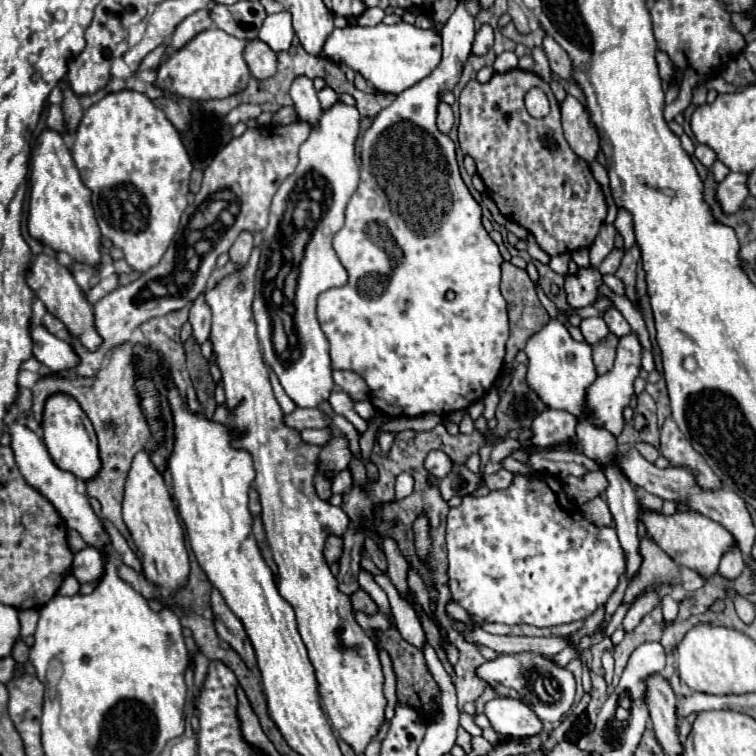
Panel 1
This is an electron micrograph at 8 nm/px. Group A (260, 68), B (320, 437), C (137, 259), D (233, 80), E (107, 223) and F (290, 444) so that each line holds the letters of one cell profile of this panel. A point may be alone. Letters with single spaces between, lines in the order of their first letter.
A
B
C E
D
F

